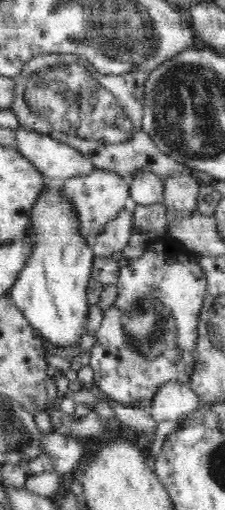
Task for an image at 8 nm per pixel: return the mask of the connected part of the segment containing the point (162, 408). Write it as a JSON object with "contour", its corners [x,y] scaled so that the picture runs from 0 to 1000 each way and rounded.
{"contour":[[[733,749],[684,775],[653,810],[658,829],[698,831],[724,824],[800,825],[849,818],[898,790],[840,751]]]}

